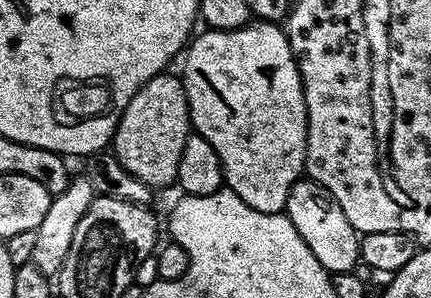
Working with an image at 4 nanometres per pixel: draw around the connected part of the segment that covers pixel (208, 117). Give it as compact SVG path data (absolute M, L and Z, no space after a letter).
M252 22L243 28L204 30L198 36L187 45L183 57L182 79L191 127L214 146L224 171L223 183L238 194L246 206L266 214L284 212L290 190L305 171L304 155L308 152L304 87L300 81L298 58L292 52L287 31L276 22Z

